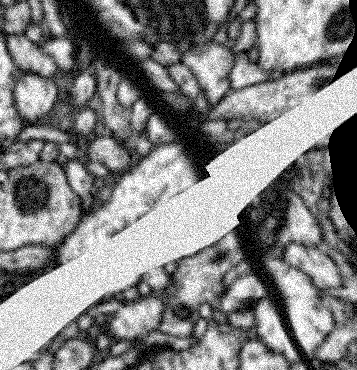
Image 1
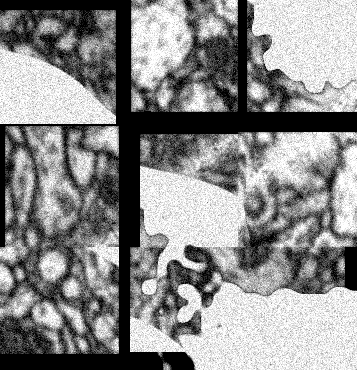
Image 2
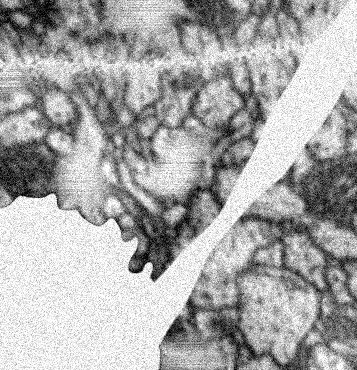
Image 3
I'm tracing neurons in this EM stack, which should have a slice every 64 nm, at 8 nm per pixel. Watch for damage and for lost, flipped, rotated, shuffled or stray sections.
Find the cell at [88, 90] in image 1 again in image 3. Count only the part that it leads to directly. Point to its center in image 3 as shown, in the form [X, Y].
[57, 108]

